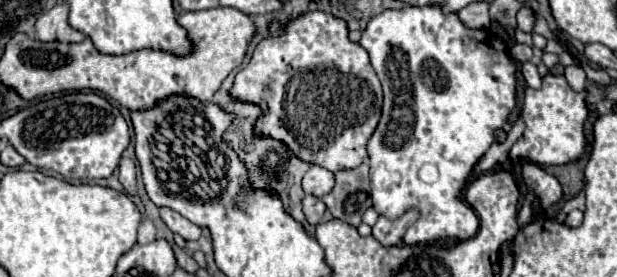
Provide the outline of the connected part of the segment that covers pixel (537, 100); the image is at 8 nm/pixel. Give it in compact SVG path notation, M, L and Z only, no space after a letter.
M546 75L542 79L540 89L530 89L530 87L526 89L526 97L522 103L522 117L526 121L526 131L510 149L508 163L516 159L528 159L538 165L560 165L582 157L586 147L584 121L588 117L586 91L574 93L564 77Z

